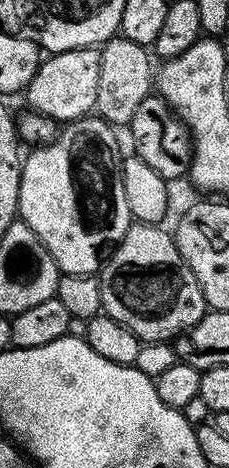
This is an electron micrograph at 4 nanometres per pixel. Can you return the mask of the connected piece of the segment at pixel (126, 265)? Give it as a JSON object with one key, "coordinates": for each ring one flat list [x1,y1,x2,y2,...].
{"coordinates":[[132,223,127,229,127,233,114,245,111,257,108,255,102,261,97,273,99,285,101,286,101,302,103,312,109,318,121,322,140,340,174,341,175,337,182,336,208,312,207,299,189,266,181,258,181,254,175,245,175,237,170,231,166,232,166,227,157,224]]}

